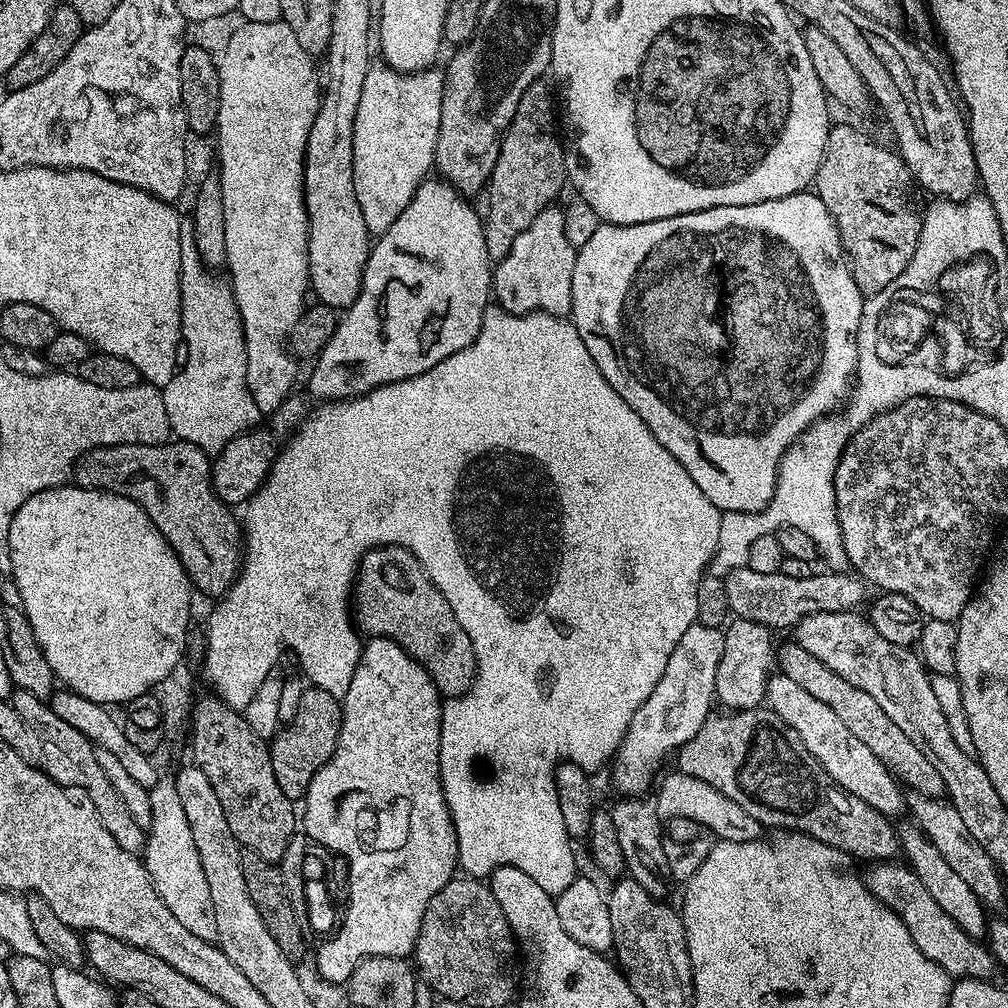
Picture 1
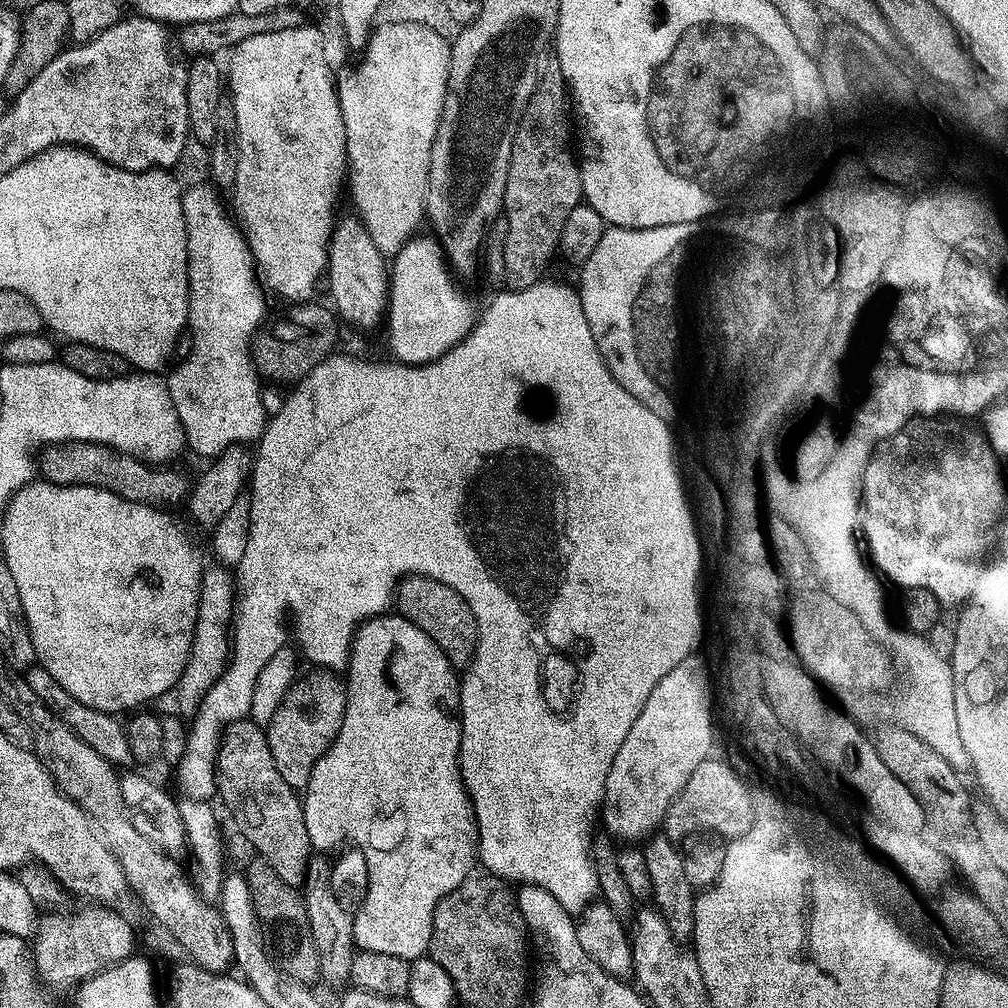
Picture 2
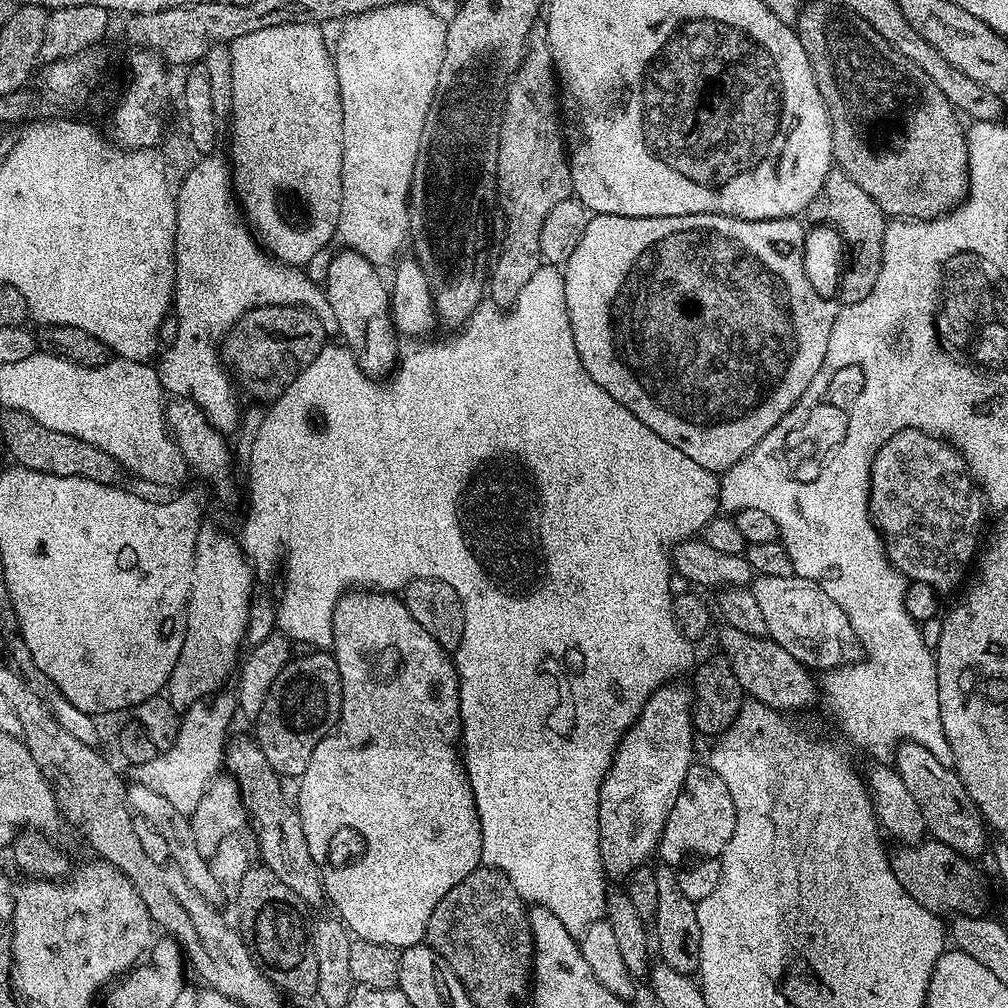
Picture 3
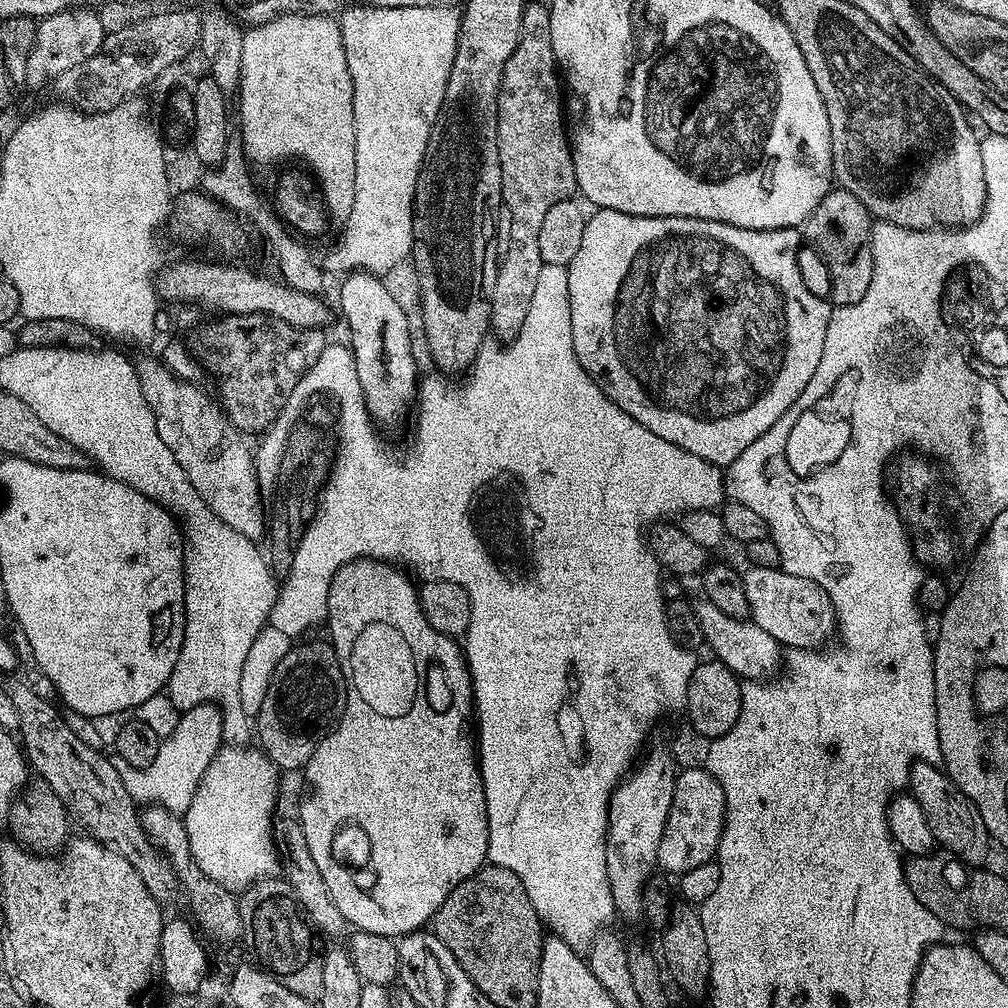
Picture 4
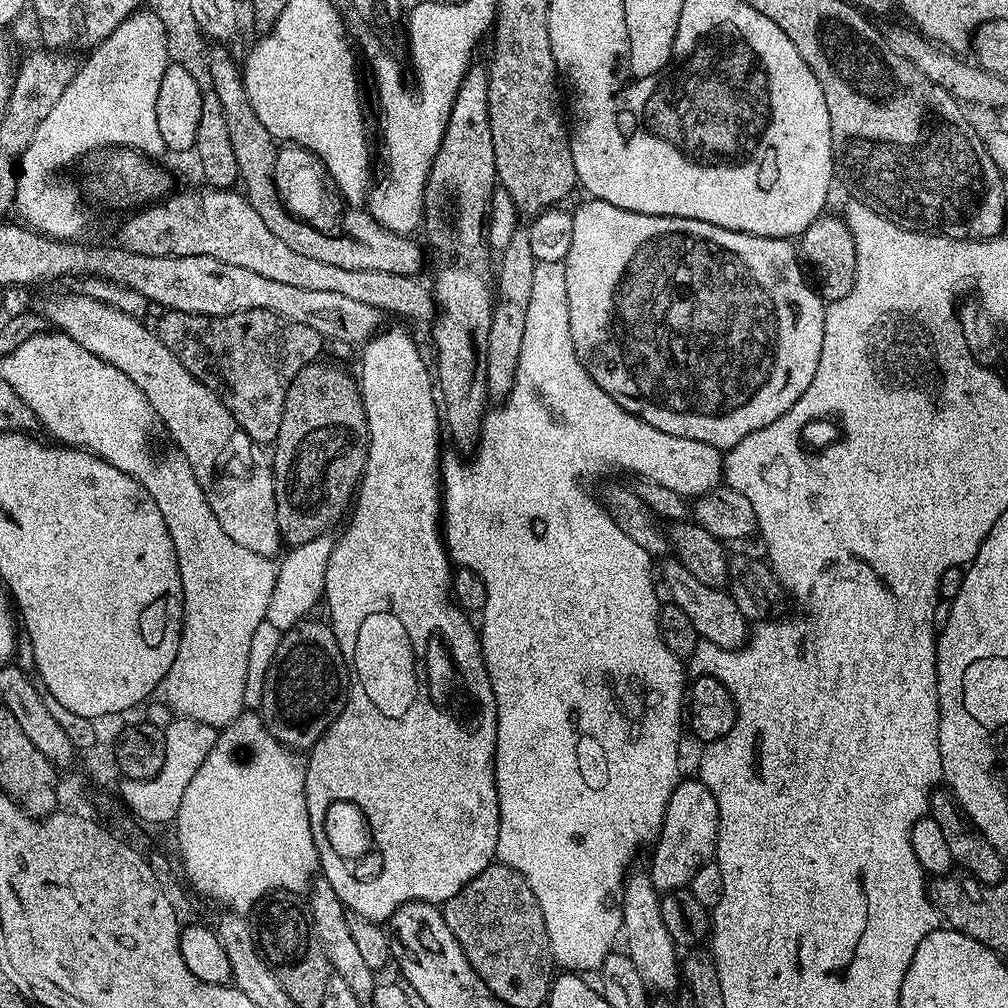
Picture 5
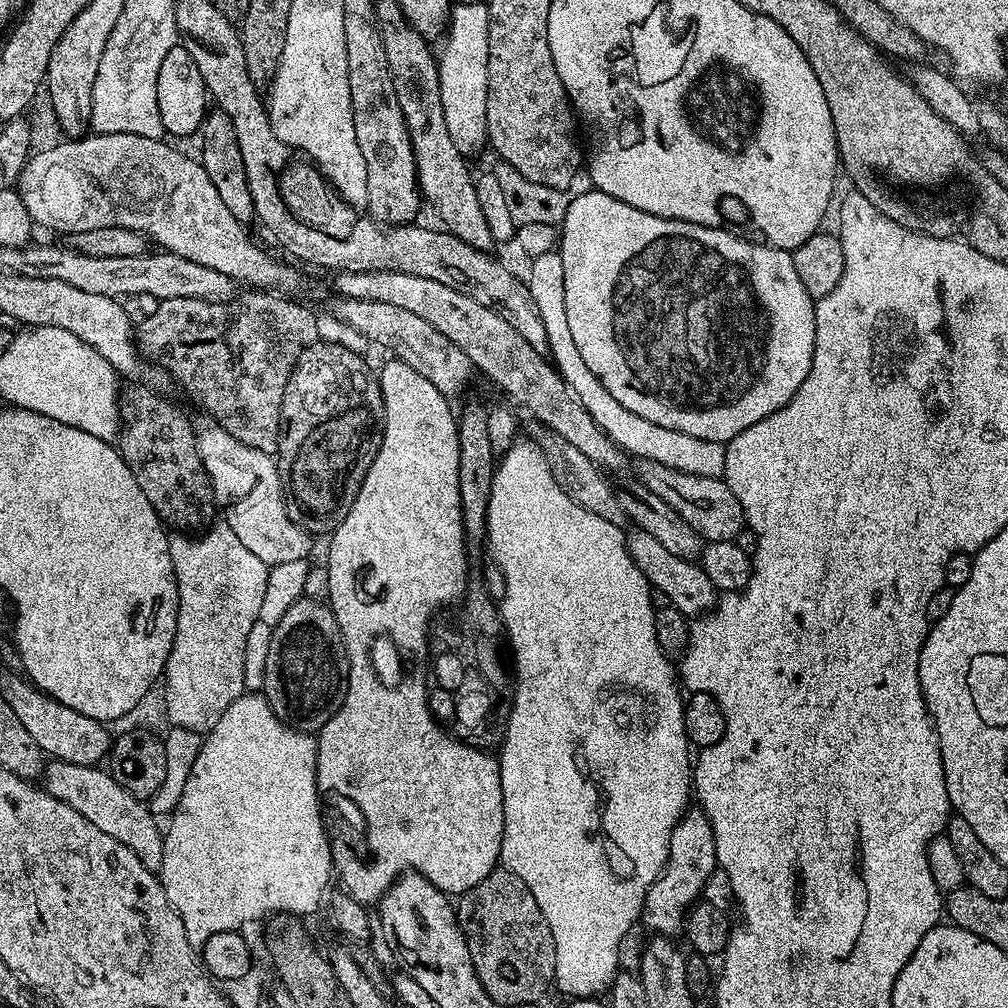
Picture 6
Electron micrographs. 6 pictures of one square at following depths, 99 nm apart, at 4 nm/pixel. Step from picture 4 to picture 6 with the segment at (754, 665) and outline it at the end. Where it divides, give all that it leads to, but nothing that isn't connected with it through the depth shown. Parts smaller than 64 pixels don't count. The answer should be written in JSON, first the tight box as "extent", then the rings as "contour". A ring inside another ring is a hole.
{"extent":[626,530,718,618],"contour":[[[639,530],[629,531],[626,536],[628,552],[634,558],[638,570],[644,572],[644,577],[652,585],[657,593],[665,596],[667,603],[671,607],[677,608],[683,616],[689,618],[699,617],[709,611],[718,599],[718,589],[716,585],[706,578],[704,569],[699,563],[691,560],[678,558],[678,554],[670,554],[670,550],[664,549],[651,534]]]}

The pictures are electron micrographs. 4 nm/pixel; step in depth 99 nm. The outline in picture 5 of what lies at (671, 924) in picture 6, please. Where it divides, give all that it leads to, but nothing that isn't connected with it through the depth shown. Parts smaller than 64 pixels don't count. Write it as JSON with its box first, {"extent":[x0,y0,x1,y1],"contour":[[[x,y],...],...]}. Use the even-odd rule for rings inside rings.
{"extent":[650,778,720,893],"contour":[[[698,778],[681,779],[666,806],[660,835],[654,841],[656,849],[652,852],[650,875],[657,893],[677,892],[679,888],[691,885],[698,869],[715,857],[719,829],[720,811],[718,802],[714,802],[714,794],[710,794],[708,787]]]}

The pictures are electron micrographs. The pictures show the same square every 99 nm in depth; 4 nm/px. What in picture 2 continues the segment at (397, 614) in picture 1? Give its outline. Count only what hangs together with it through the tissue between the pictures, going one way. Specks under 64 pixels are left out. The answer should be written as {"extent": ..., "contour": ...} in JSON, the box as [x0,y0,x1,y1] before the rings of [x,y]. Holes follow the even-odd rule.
{"extent":[394,574,476,666],"contour":[[[409,574],[395,585],[394,608],[399,615],[406,617],[410,623],[422,629],[444,651],[453,666],[471,664],[472,653],[476,650],[472,615],[463,598],[454,590],[450,590],[450,586],[431,580],[429,576]]]}

